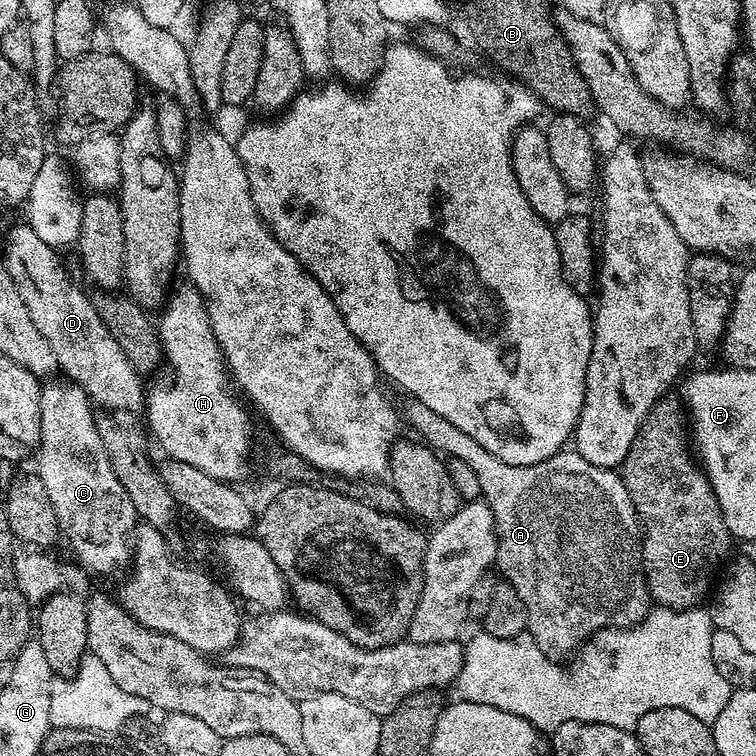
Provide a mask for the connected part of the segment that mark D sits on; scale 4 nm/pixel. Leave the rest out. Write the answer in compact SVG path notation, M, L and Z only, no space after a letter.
M21 222L8 232L2 266L14 278L14 286L18 286L18 294L22 294L34 326L38 326L42 338L54 349L59 371L65 372L68 375L65 377L78 385L97 409L105 408L108 411L105 413L136 412L139 408L141 411L146 404L145 381L130 366L126 354L122 354L122 346L118 346L114 334L106 330L106 322L98 318L89 293L84 293L68 277L59 254L55 247L38 238L29 223Z

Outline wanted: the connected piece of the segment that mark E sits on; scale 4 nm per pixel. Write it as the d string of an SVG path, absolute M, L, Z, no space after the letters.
M657 403L649 412L634 438L634 446L630 446L630 454L626 454L622 475L640 515L648 593L661 608L699 608L713 591L714 577L721 567L720 559L728 552L730 537L714 490L690 451L685 425L680 425L675 406L664 403Z

